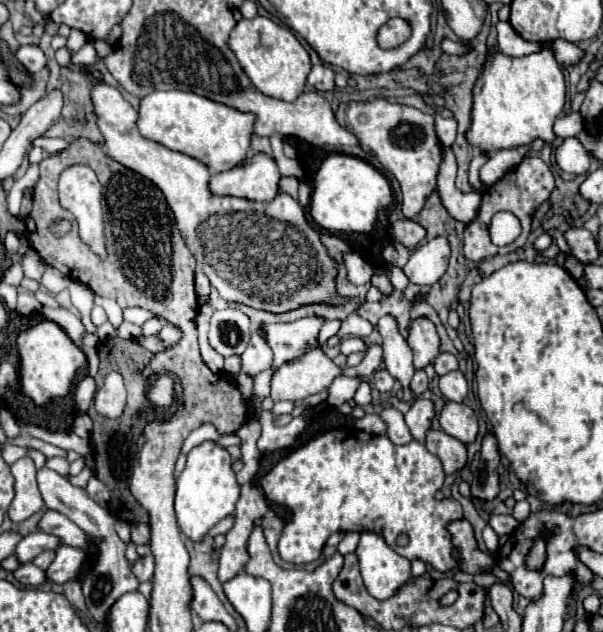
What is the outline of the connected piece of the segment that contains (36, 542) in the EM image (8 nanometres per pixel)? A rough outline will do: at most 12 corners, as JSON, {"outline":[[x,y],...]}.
{"outline":[[44,531],[26,535],[16,557],[30,563],[46,549],[58,549],[60,539]]}

